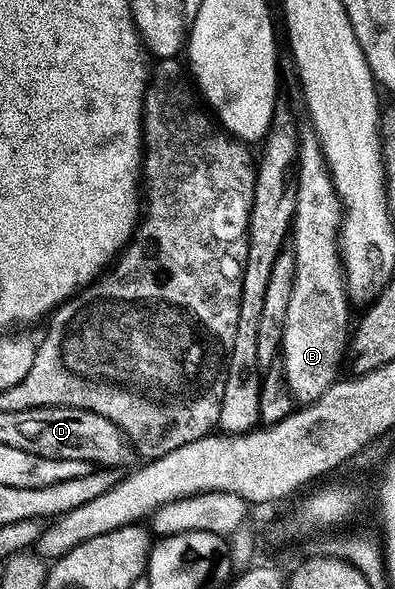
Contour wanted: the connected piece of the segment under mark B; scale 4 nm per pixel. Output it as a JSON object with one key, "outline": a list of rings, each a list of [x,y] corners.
{"outline":[[[301,100],[298,101],[298,121],[301,178],[292,210],[292,218],[297,226],[297,280],[294,281],[293,296],[287,303],[280,355],[284,357],[284,375],[290,391],[299,404],[305,405],[319,399],[339,376],[345,341],[350,332],[350,312],[336,255],[338,201],[329,187],[318,137]]]}

